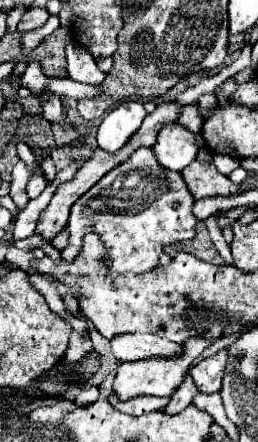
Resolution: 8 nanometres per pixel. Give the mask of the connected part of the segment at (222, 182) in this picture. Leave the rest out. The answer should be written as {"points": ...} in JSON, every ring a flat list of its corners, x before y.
{"points":[[194,161,182,171,182,175,196,199,204,199,210,195,234,195,242,189,242,185,234,185,226,175,218,173,214,163]]}

